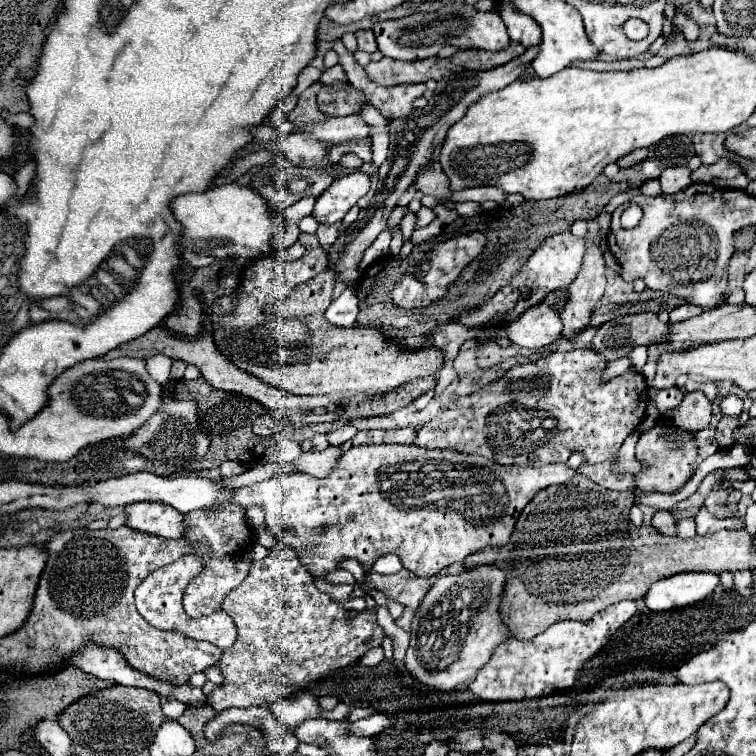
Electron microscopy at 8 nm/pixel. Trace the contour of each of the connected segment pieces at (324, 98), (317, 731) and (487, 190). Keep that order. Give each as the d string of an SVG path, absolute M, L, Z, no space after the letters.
M322 87L316 95L318 107L326 115L354 115L358 113L368 101L362 97L362 93L356 87L346 87L346 89L330 89Z
M306 719L306 721L302 721L302 723L294 729L294 735L296 735L298 741L302 741L302 743L326 743L326 741L330 741L334 735L340 735L340 731L342 731L346 725L348 725L348 723L342 723L342 721Z
M474 187L474 189L466 189L466 191L452 191L450 199L454 203L458 201L478 201L478 203L484 203L484 201L496 201L498 205L502 205L506 201L508 193L500 191L498 187Z

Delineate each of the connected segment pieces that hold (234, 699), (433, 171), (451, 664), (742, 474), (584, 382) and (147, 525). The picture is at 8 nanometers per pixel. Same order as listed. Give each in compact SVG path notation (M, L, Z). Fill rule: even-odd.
M292 547L270 549L270 555L266 559L254 561L244 583L224 597L222 611L226 611L234 619L238 637L218 661L226 683L214 689L214 693L208 697L208 705L216 711L224 711L230 707L244 709L254 705L268 707L282 695L304 689L318 677L324 677L338 667L348 667L356 663L368 649L382 643L382 627L376 623L376 607L362 611L356 619L346 619L346 609L336 605L326 593L316 589L314 577L304 569L304 565L300 565L300 559Z
M430 161L428 163L428 169L424 169L424 173L420 173L420 177L416 179L416 185L414 185L418 191L422 191L424 195L434 195L434 197L440 197L444 199L446 207L454 207L454 203L448 199L448 179L444 177L444 171L440 169L440 163L438 161Z
M476 565L456 575L442 575L420 601L412 619L412 639L406 667L424 685L440 691L468 689L476 673L490 661L494 649L510 639L500 617L506 575L496 565Z
M732 467L732 469L724 469L724 479L726 481L748 481L748 473L744 467Z
M574 349L574 351L568 351L568 353L550 353L550 355L548 355L548 357L542 357L542 359L538 359L538 361L532 361L532 363L524 363L524 365L516 365L516 367L512 367L512 369L508 369L508 371L506 371L506 375L504 375L504 377L502 377L502 379L498 379L498 381L494 381L494 383L490 383L490 385L486 385L486 387L482 387L482 389L478 389L478 391L476 391L476 393L472 393L472 395L468 395L468 397L460 397L460 399L456 399L456 401L454 401L454 403L450 403L450 405L448 405L448 407L444 407L444 409L442 409L442 411L440 411L440 413L438 413L438 415L436 415L436 417L434 417L434 419L430 419L430 421L428 421L428 423L426 423L426 425L424 425L424 427L422 427L422 429L420 429L420 431L418 431L418 439L416 439L416 445L420 445L420 447L426 447L426 449L438 449L438 447L440 447L440 449L454 449L454 451L460 451L460 453L474 453L474 455L482 455L482 457L488 457L488 459L490 459L490 461L496 461L496 463L500 463L500 465L532 465L532 467L542 467L542 465L548 465L548 463L564 463L564 461L566 461L566 459L568 459L568 457L570 457L570 455L572 455L572 453L574 453L574 451L580 451L580 453L584 453L584 463L590 463L590 465L596 465L596 463L604 463L604 461L608 461L608 459L612 459L612 457L614 457L614 455L616 455L616 453L618 453L618 449L620 449L620 445L622 445L622 443L624 443L624 439L626 439L626 437L628 437L628 435L630 435L630 433L632 433L632 431L634 431L634 429L636 429L636 427L638 427L638 425L640 425L640 421L642 421L642 419L644 419L644 415L646 415L646 409L648 409L648 385L646 385L646 379L644 379L644 377L642 377L642 373L636 373L636 371L628 371L628 373L624 373L624 375L620 375L620 377L616 377L616 379L614 379L614 381L610 381L610 383L608 383L608 385L600 385L600 383L598 383L598 381L600 381L600 375L602 375L602 371L604 371L604 365L606 365L606 361L604 361L604 357L602 357L602 355L598 355L598 353L596 353L596 351L594 351L594 349ZM642 379L644 379L644 411L642 411Z
M160 501L132 503L126 507L124 513L128 515L126 525L132 529L168 539L182 539L186 535L186 515L166 503Z

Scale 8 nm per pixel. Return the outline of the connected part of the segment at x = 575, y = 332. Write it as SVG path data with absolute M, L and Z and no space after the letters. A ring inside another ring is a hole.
M592 239L582 261L582 269L574 283L568 287L572 301L568 301L566 309L560 311L564 331L562 337L574 341L584 329L590 325L592 311L598 299L604 295L606 287L606 265L602 251L598 247L598 239Z

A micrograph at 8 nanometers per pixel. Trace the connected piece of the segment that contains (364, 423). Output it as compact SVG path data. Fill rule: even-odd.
M360 417L356 419L356 429L384 429L384 431L392 431L398 429L394 419L388 417Z

